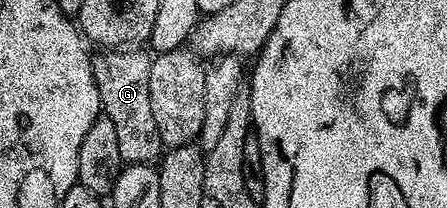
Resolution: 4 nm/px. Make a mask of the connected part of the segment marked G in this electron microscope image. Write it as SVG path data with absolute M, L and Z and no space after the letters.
M104 49L92 55L92 72L98 85L100 110L110 117L110 121L114 121L118 153L125 164L155 164L162 155L158 125L154 125L154 113L150 113L150 65L153 56L147 50L140 50L144 49Z

